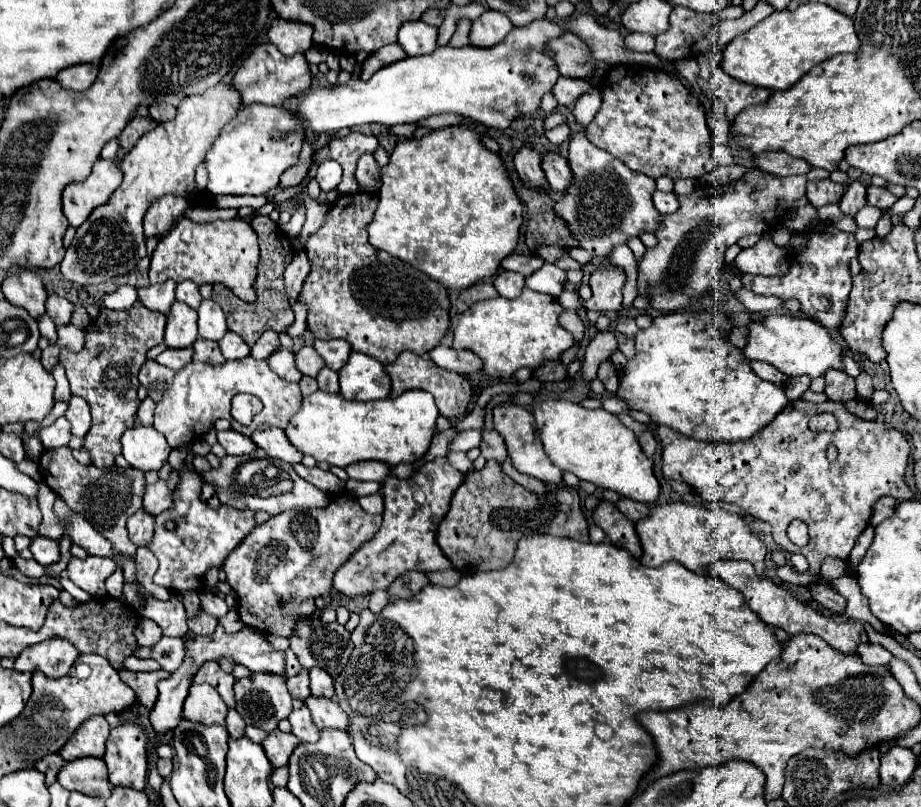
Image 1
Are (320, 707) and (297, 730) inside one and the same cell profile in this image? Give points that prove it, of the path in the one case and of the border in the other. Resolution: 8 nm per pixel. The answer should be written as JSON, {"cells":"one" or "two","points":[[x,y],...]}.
{"cells":"two","points":[[305,705],[311,712],[313,723],[319,728],[319,730]]}

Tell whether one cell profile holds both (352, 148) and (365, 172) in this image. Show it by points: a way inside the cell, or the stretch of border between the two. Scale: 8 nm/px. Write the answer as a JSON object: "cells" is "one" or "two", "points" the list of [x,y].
{"cells":"two","points":[[359,187],[358,181],[355,177],[358,160],[360,159],[360,156],[362,156],[362,154],[365,154],[366,152],[373,153]]}

